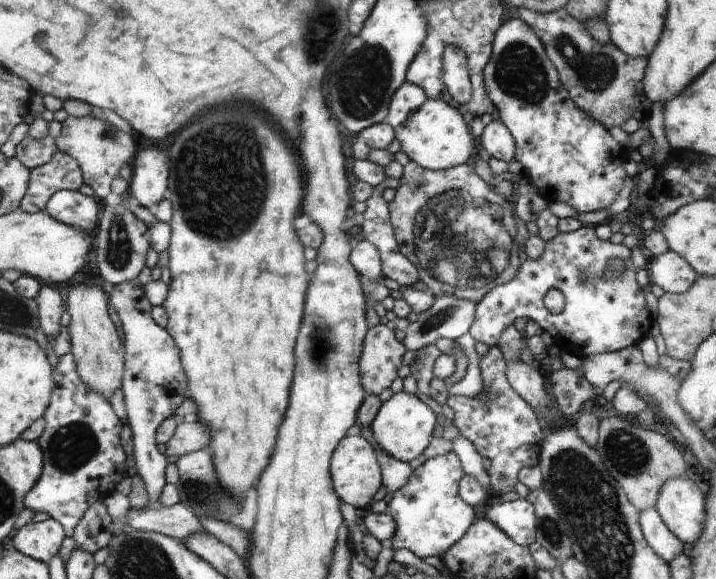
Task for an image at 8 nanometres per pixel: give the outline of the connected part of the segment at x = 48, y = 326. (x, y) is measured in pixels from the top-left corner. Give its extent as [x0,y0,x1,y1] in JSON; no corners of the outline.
[37,284,66,338]

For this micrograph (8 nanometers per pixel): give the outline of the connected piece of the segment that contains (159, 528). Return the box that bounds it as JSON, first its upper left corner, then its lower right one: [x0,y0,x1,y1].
[130,502,205,541]

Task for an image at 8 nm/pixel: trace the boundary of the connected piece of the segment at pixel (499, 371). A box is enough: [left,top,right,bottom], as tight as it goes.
[448,346,543,495]

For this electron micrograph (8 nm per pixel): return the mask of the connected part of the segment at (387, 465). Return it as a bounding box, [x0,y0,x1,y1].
[357,426,414,494]

